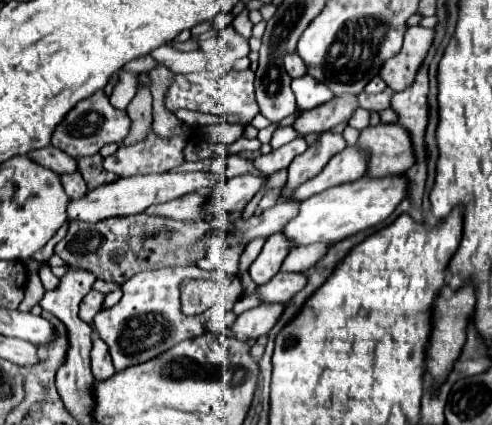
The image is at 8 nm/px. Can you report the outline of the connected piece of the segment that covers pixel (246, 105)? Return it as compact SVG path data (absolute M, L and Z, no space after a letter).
M251 69L245 71L233 71L217 81L207 79L201 73L187 73L187 75L175 75L169 93L167 93L167 107L169 111L177 109L177 107L185 107L185 109L193 109L193 111L201 111L201 113L213 113L223 117L227 123L239 123L239 125L247 125L253 115L257 115L259 107L255 101L255 73Z

